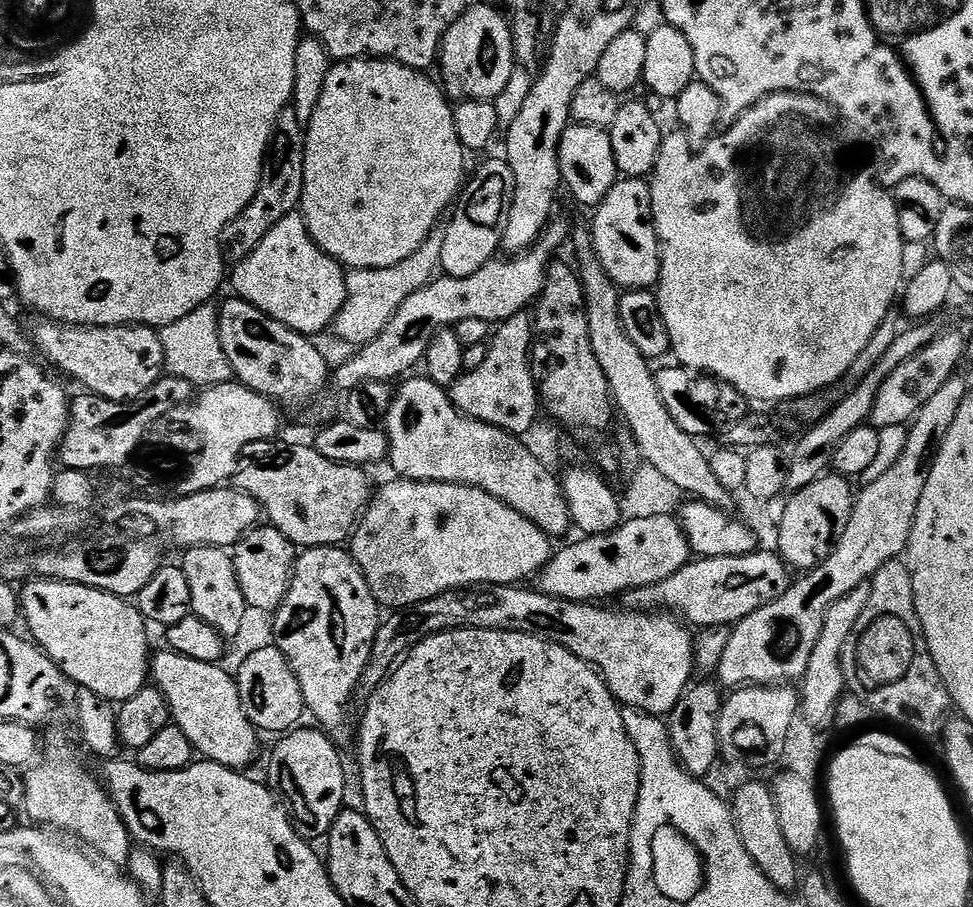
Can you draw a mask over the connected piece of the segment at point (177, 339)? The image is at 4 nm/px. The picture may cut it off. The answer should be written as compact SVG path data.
M209 302L198 306L186 318L178 318L170 326L159 329L164 367L173 376L190 382L194 386L211 386L227 384L233 379L232 367L222 350L218 322L220 313L215 303Z

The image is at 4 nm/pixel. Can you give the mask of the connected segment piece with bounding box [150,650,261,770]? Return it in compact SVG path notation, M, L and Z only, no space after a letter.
M171 650L163 651L151 657L150 676L166 698L171 723L190 738L193 749L203 759L248 770L260 748L261 737L250 718L246 718L246 710L242 710L233 673L220 668L224 666L219 663L207 664Z

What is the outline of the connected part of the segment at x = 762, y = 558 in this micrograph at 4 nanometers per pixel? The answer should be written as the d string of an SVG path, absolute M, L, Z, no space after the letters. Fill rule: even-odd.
M757 550L750 555L727 556L726 558L701 557L689 561L686 567L670 578L652 587L640 587L627 592L622 602L631 611L668 609L696 628L712 628L714 625L734 626L754 610L776 601L792 583L791 571L779 553ZM668 607L668 608L666 608Z

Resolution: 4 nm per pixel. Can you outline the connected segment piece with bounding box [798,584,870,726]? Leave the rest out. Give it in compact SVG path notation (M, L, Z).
M859 584L850 594L838 598L834 606L826 614L826 622L822 622L822 634L818 634L818 642L814 642L814 654L810 654L810 666L806 666L804 679L799 681L800 697L799 715L811 726L819 726L833 719L836 705L845 695L846 685L842 670L842 654L846 646L846 638L850 638L850 630L854 630L854 622L862 618L862 610L866 610L866 602L870 598L868 584Z

